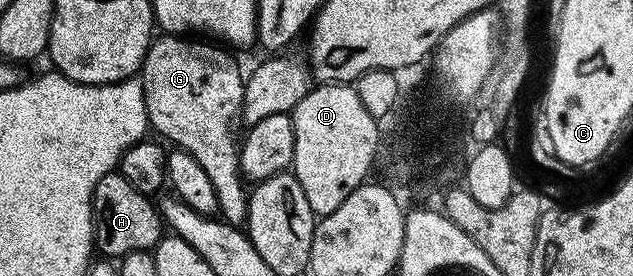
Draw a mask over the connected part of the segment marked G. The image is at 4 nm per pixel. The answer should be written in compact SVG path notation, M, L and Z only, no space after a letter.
M164 33L157 36L140 70L140 90L147 124L182 147L201 165L219 193L226 223L241 226L248 211L248 192L239 173L237 122L242 105L244 71L224 50L200 39Z

